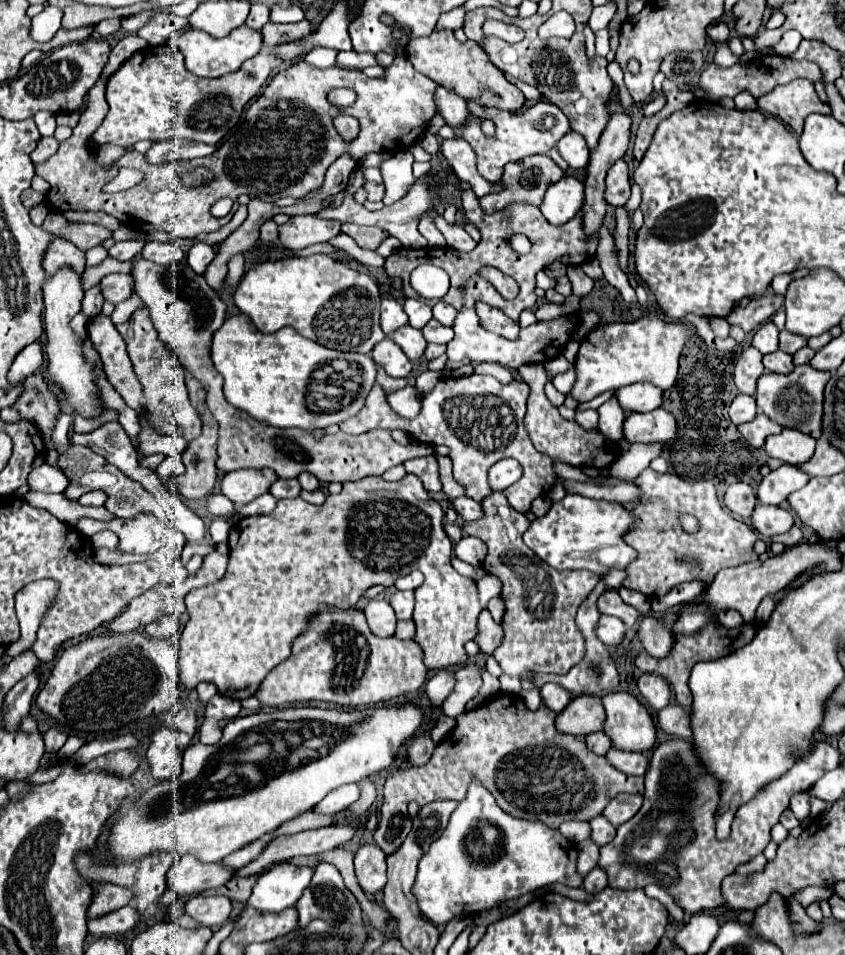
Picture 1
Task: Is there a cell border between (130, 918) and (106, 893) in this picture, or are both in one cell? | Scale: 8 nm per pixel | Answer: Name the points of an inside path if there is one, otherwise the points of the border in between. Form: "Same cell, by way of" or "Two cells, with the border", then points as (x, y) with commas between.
Two cells, with the border (88, 919), (94, 921), (94, 919), (106, 917), (110, 913), (115, 913), (115, 910), (133, 903)

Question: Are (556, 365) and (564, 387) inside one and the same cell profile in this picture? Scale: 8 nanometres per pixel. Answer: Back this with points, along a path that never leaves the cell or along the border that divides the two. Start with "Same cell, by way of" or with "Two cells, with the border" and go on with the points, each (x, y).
Two cells, with the border (552, 381), (552, 379), (555, 376), (557, 376), (557, 374), (562, 374), (563, 372), (566, 372), (571, 365)

